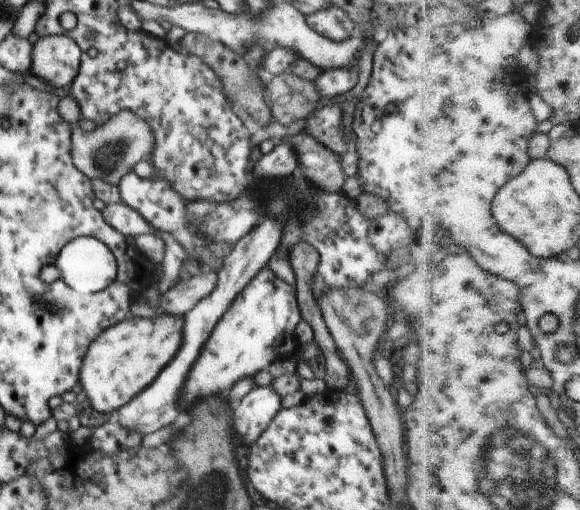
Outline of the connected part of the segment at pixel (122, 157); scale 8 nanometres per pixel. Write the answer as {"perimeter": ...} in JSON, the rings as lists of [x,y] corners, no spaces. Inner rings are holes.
{"perimeter":[[[120,110],[108,122],[90,130],[75,126],[71,140],[74,166],[90,180],[104,180],[118,186],[138,162],[144,160],[152,165],[152,132],[148,124],[130,110]]]}

